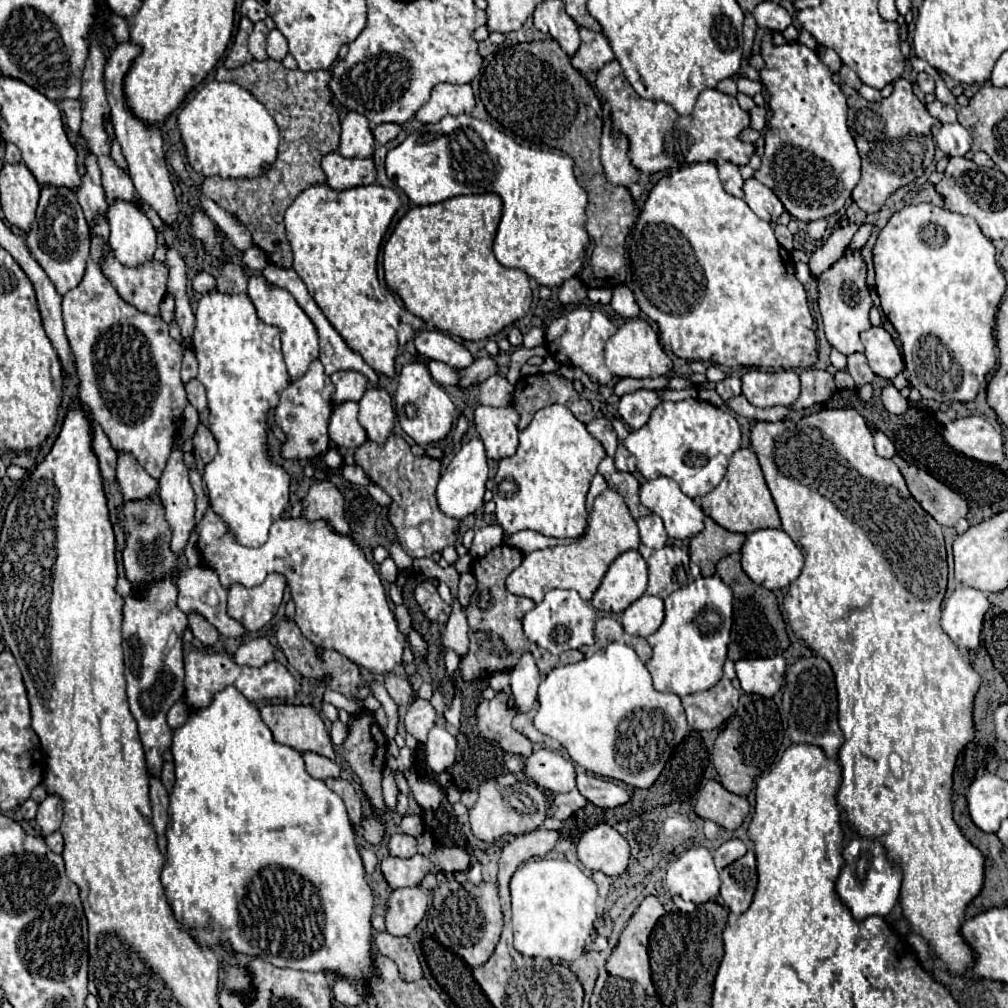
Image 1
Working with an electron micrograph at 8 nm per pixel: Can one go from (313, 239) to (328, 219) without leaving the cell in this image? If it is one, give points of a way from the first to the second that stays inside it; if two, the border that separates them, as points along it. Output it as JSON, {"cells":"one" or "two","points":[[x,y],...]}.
{"cells":"one","points":[[318,233]]}

